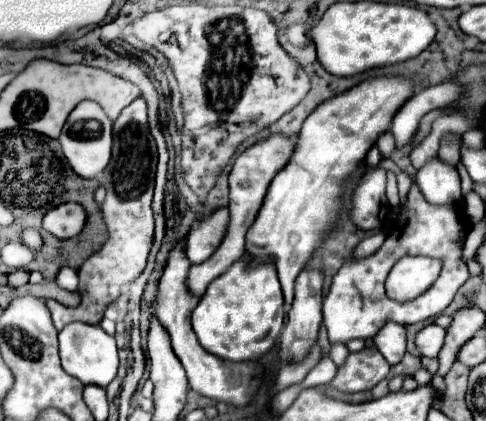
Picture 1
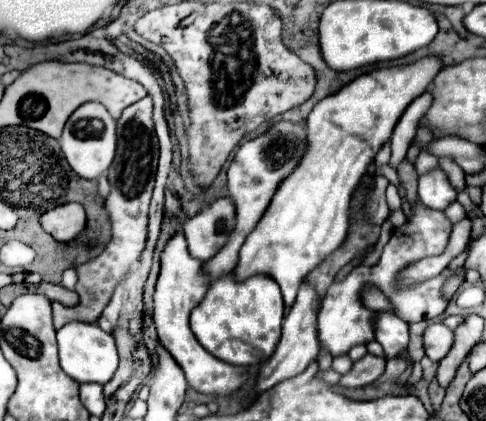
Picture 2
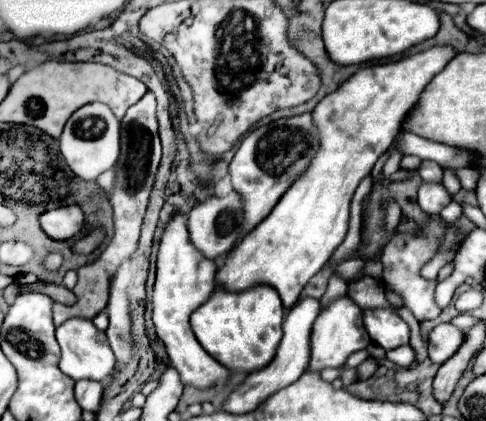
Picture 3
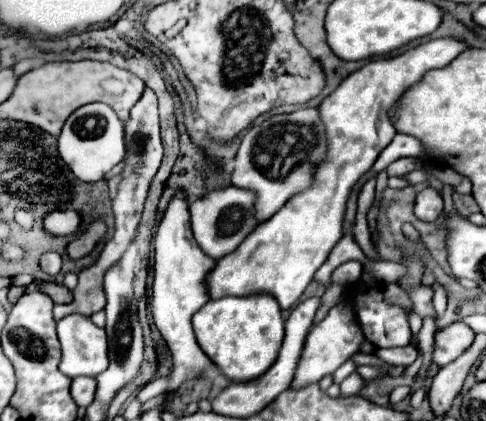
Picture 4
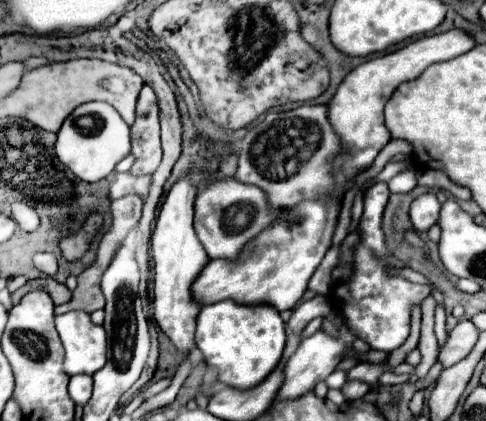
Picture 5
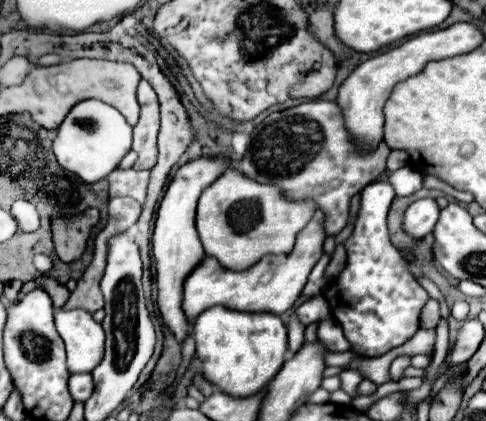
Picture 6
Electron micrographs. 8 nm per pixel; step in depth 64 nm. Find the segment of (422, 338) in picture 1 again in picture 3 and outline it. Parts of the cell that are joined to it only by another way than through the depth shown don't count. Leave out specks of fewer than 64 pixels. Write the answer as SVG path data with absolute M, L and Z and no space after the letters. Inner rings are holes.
M438 324L428 334L430 360L436 364L444 364L448 358L452 358L458 352L464 340L466 340L466 330L454 324Z

